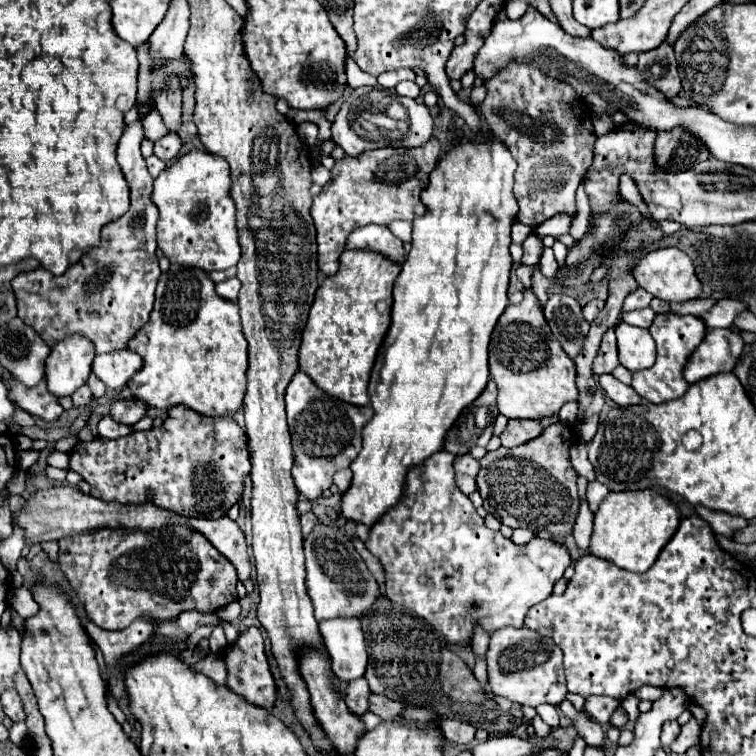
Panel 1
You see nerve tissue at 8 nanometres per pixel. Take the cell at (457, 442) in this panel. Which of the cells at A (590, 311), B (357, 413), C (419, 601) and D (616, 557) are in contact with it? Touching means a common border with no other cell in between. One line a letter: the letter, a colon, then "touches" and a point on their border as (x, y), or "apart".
A: apart
B: apart
C: touches (450, 452)
D: apart

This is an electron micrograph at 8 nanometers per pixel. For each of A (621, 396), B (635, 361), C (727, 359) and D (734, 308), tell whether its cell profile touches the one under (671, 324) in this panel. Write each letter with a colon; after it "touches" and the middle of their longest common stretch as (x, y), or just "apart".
A: touches (637, 392)
B: touches (656, 353)
C: touches (691, 355)
D: touches (703, 322)

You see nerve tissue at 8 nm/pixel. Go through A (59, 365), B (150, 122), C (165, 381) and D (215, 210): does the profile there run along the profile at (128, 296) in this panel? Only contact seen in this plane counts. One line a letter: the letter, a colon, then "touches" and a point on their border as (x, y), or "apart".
A: touches (78, 334)
B: touches (142, 128)
C: touches (149, 313)
D: touches (157, 210)

